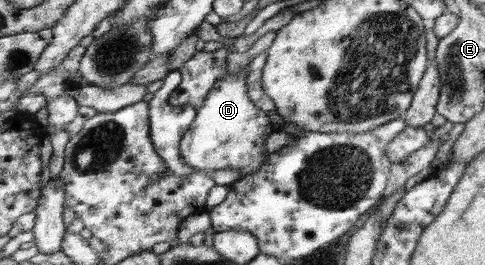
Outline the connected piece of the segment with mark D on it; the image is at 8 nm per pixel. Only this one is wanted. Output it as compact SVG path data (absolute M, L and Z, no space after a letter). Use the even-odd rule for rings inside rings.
M247 66L238 74L227 73L217 82L202 106L197 108L191 129L179 143L183 162L201 171L238 170L241 177L254 174L264 165L270 153L265 153L264 142L275 131L268 114L252 103L246 89Z

